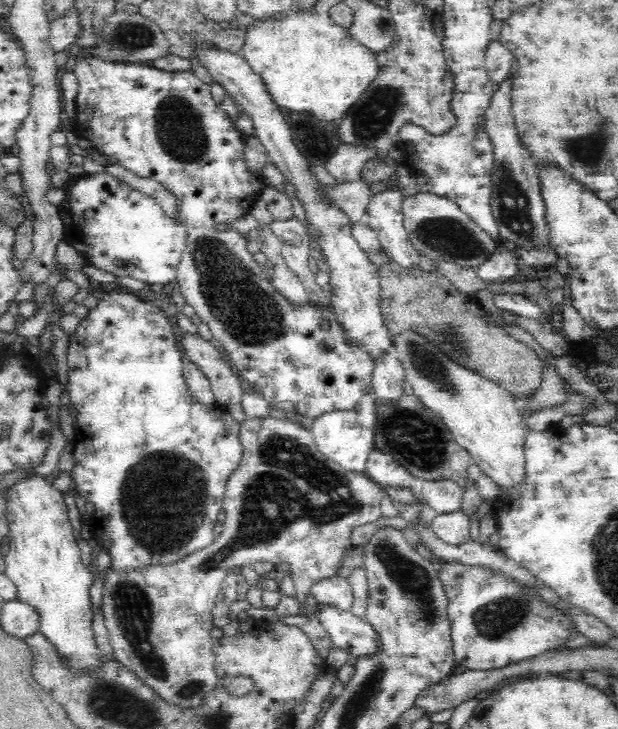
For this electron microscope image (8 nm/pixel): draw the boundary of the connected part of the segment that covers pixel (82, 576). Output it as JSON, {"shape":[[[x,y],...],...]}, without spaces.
{"shape":[[[20,470],[24,478],[12,486],[4,486],[1,492],[6,498],[4,517],[7,519],[10,548],[5,557],[6,576],[16,585],[16,598],[31,604],[40,613],[40,631],[48,641],[56,646],[60,655],[72,669],[93,669],[99,665],[100,650],[97,648],[92,629],[94,611],[89,590],[92,585],[92,573],[84,566],[80,557],[80,548],[76,544],[72,525],[68,518],[66,503],[62,491],[46,482],[44,476],[34,474],[32,470]]]}

